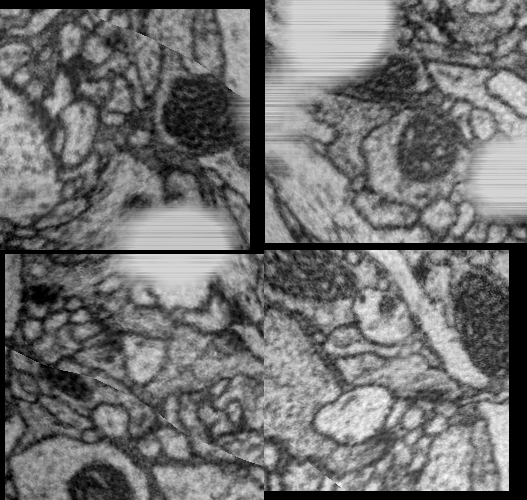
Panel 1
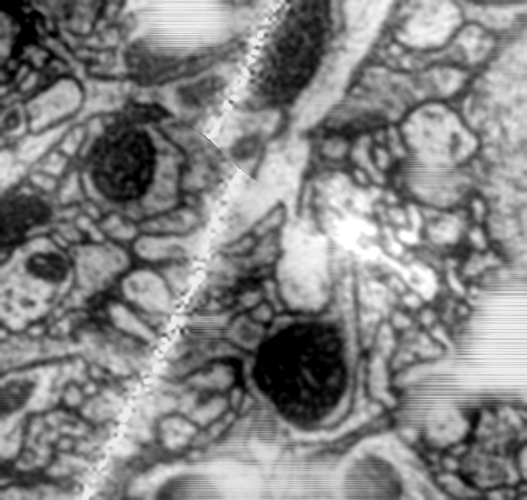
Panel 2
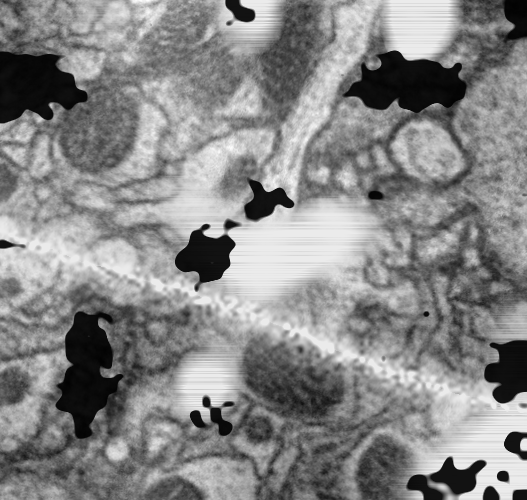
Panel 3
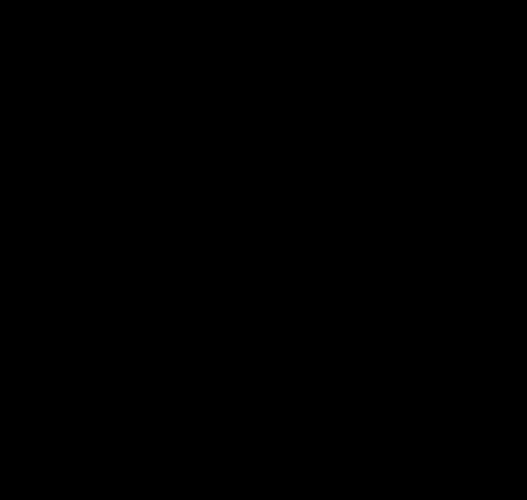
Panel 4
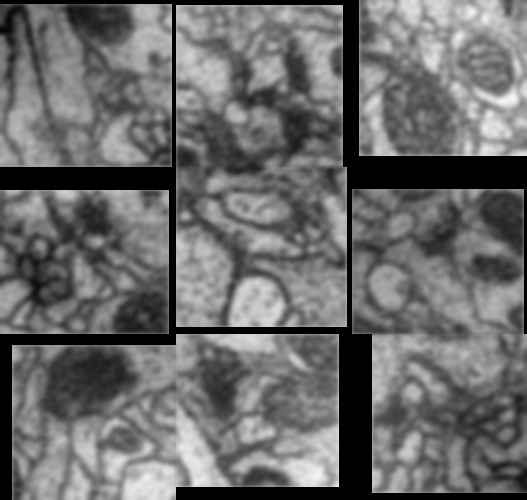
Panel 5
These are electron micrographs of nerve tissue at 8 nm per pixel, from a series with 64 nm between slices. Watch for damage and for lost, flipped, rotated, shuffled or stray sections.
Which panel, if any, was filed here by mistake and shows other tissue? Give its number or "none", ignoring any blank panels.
none

